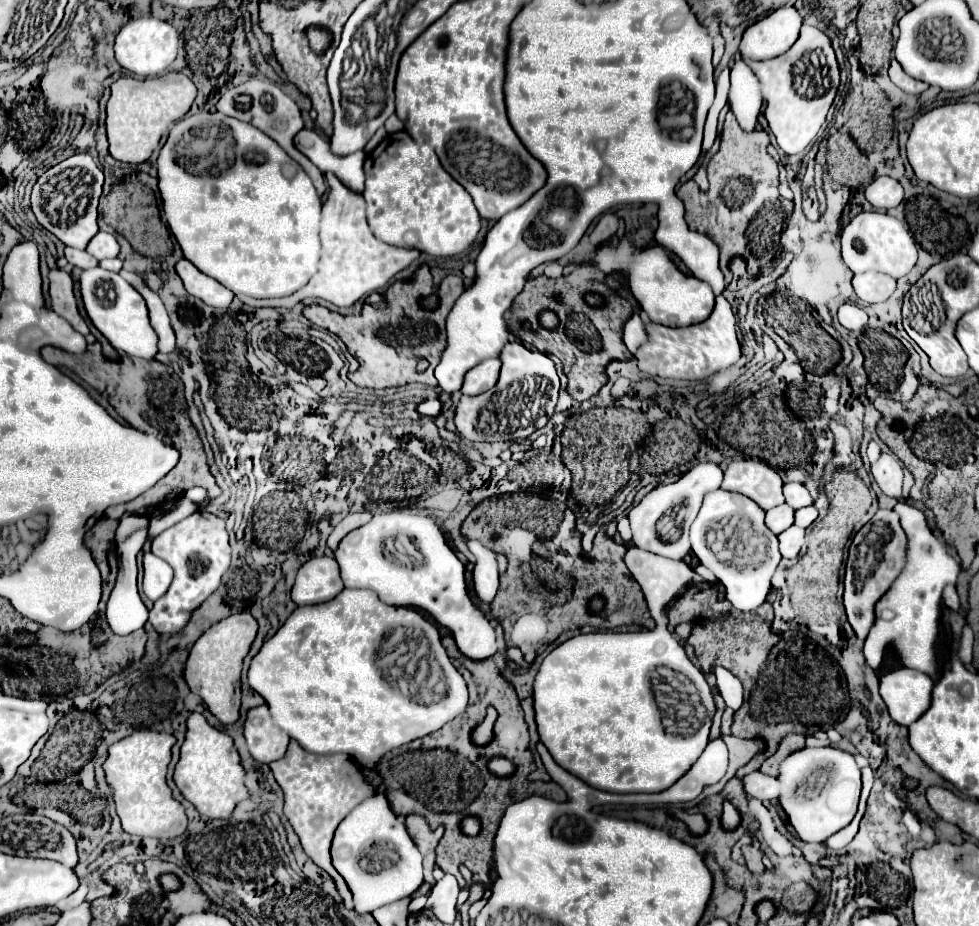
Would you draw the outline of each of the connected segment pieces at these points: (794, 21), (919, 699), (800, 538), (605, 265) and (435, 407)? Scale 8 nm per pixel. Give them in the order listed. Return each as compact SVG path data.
M794 6L778 8L770 16L746 28L740 52L752 60L776 58L794 46L800 36L800 28L802 16Z
M898 668L898 670L892 670L884 676L880 676L880 696L886 702L890 718L894 722L898 722L900 726L910 726L930 708L932 688L934 688L932 678L928 678L924 672L916 672L912 668Z
M792 526L778 534L780 540L780 554L784 558L798 558L802 546L804 546L804 530L798 526Z
M622 238L614 248L598 248L594 256L594 264L604 274L622 272L624 278L628 280L628 286L634 298L640 302L648 318L656 324L664 324L672 328L692 326L692 324L704 322L712 314L712 308L714 308L712 288L694 276L684 276L666 256L662 246L652 246L648 250L636 250L628 244L626 238Z
M424 400L424 402L418 404L418 412L424 414L424 416L436 418L440 414L440 410L442 410L442 402L440 400Z

